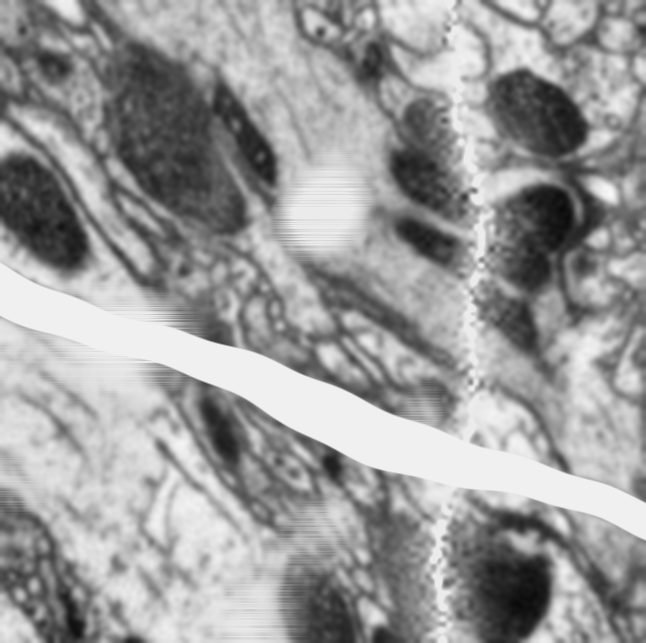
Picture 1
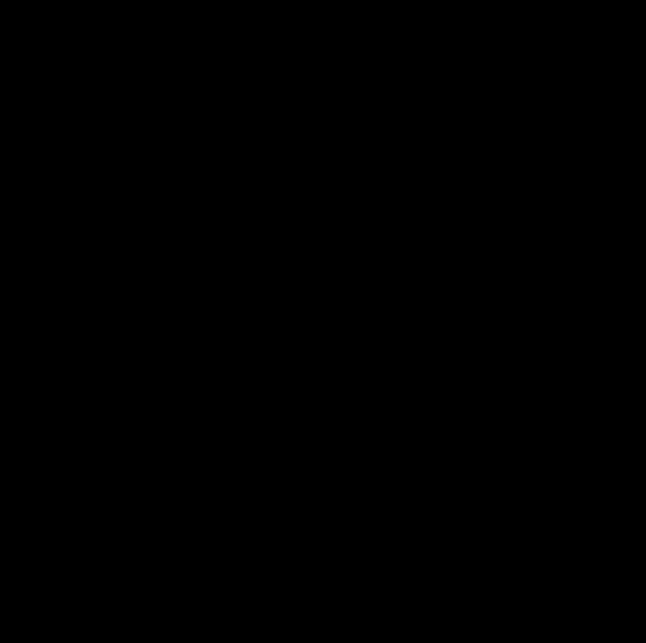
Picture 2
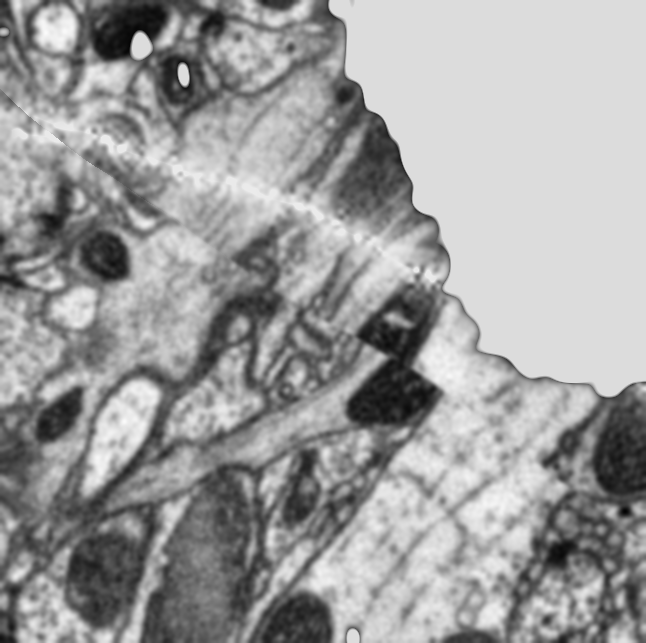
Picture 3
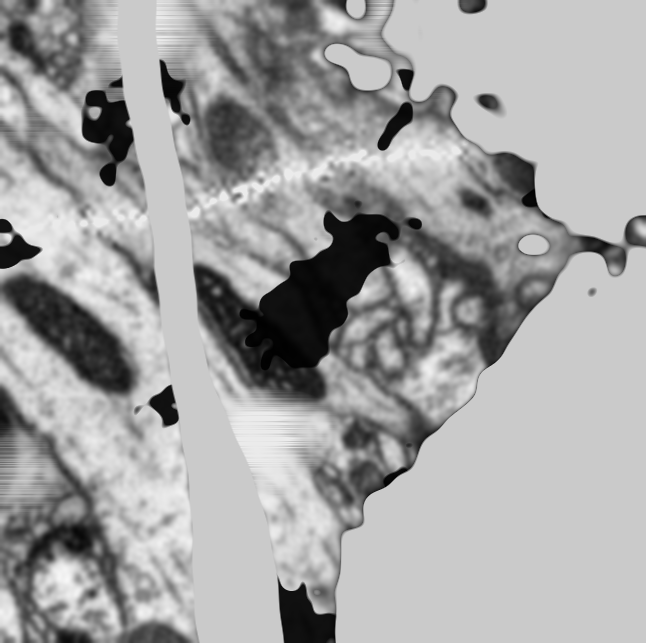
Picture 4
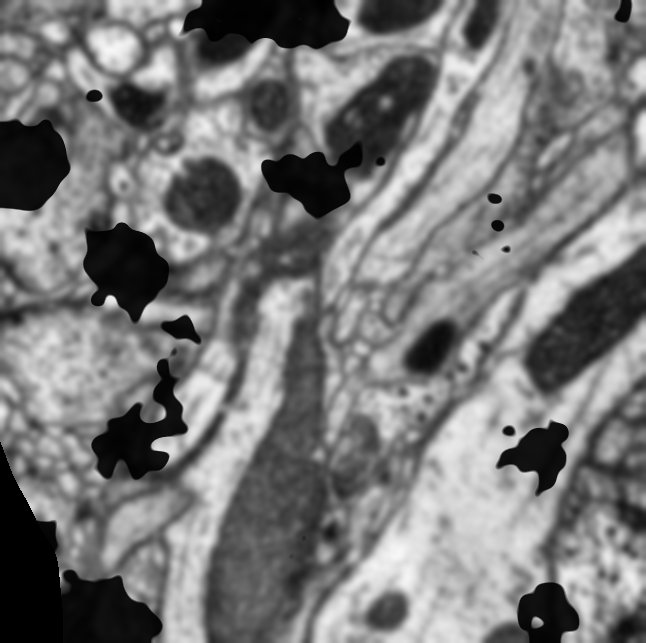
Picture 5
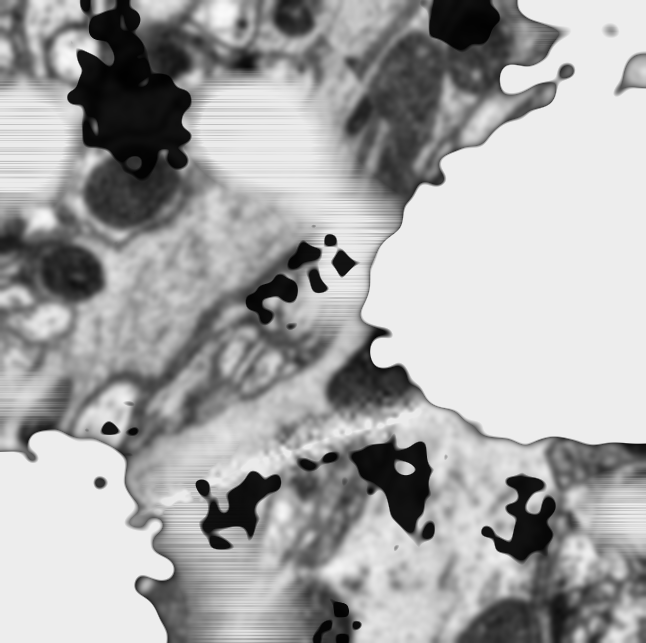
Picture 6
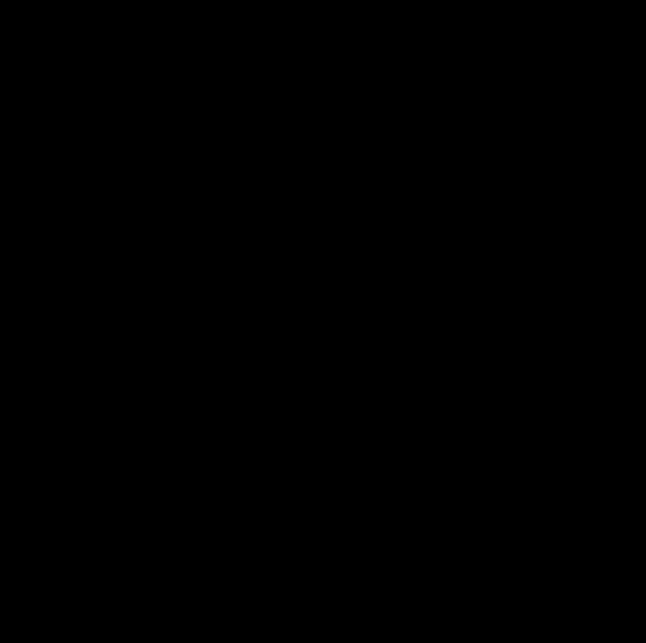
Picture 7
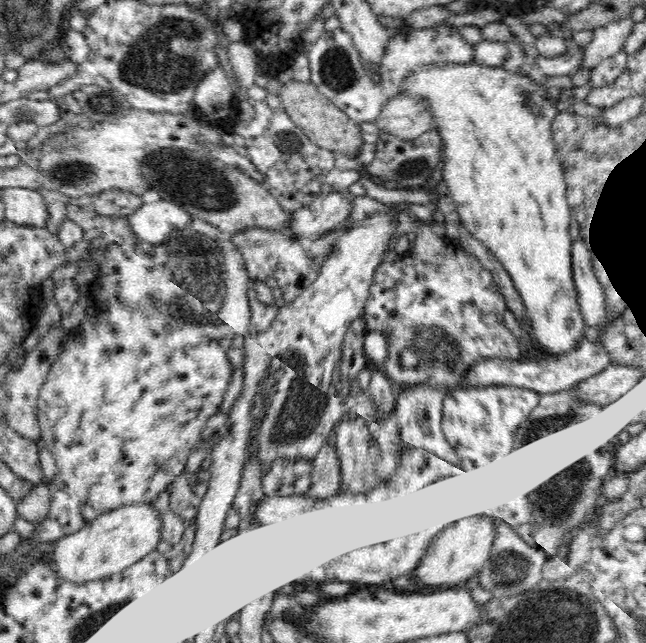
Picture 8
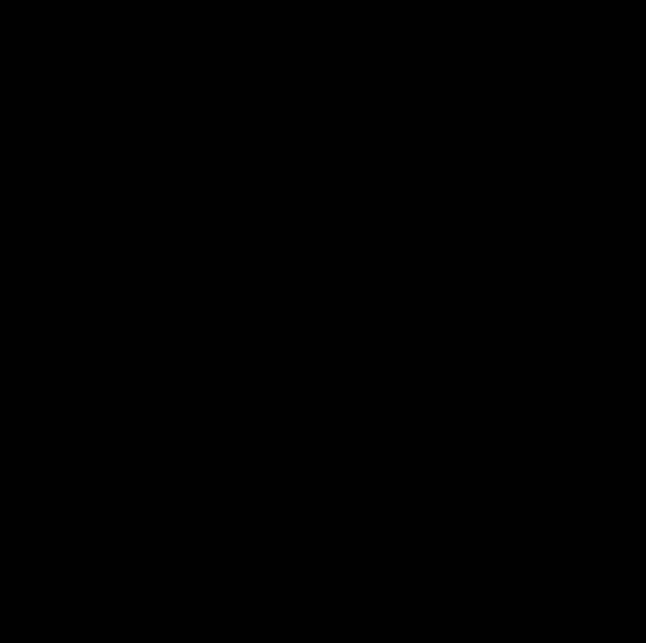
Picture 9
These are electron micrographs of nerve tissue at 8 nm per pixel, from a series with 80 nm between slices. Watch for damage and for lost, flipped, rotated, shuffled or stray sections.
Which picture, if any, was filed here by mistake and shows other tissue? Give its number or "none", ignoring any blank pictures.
8

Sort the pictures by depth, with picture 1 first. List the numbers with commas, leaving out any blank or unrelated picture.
1, 6, 3, 4, 5

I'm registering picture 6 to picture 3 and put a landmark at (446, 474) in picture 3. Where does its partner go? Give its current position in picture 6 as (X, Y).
(456, 449)

